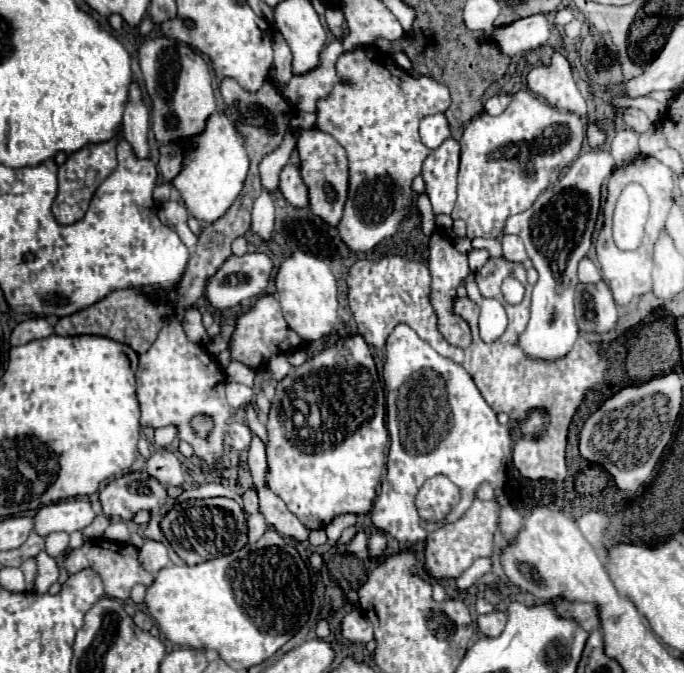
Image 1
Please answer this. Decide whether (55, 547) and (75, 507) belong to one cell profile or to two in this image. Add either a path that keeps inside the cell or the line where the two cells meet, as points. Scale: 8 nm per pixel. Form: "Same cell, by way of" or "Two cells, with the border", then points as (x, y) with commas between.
Two cells, with the border (45, 537), (48, 536), (48, 534), (51, 534), (52, 532), (61, 531), (67, 532), (69, 535)

